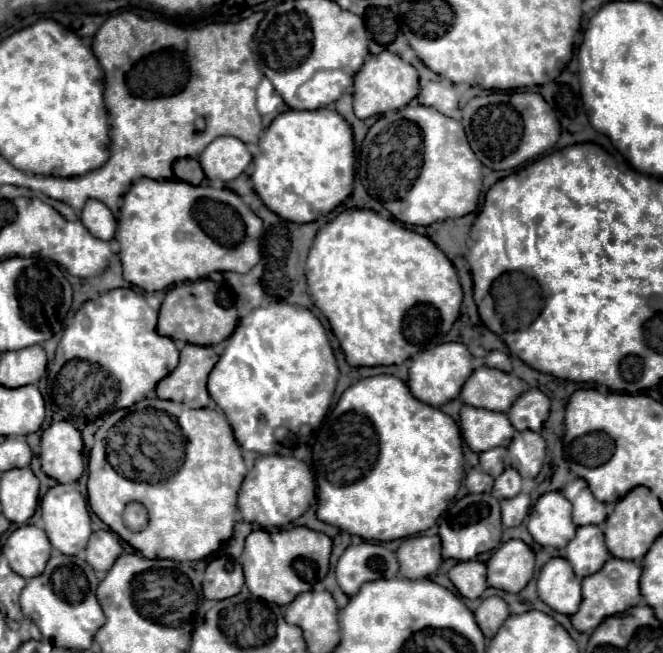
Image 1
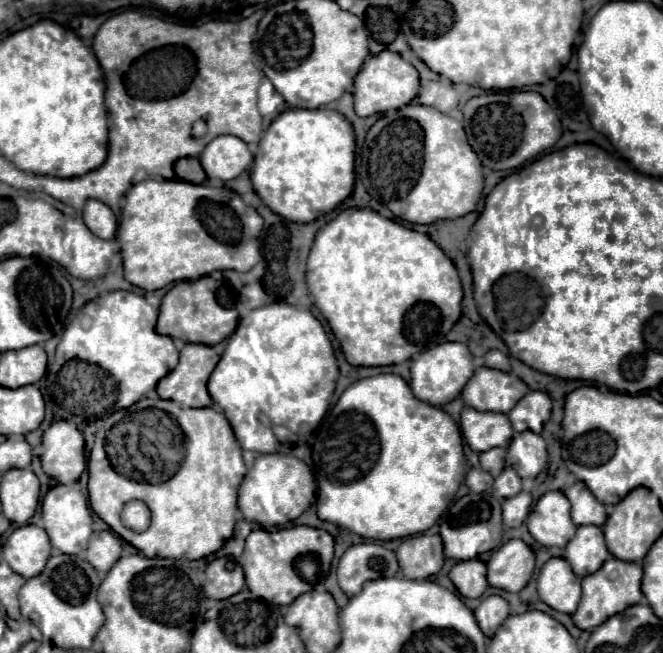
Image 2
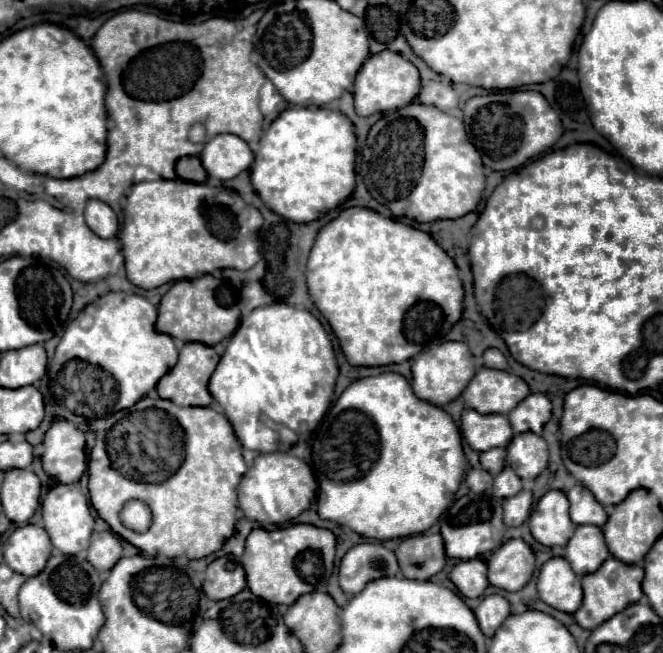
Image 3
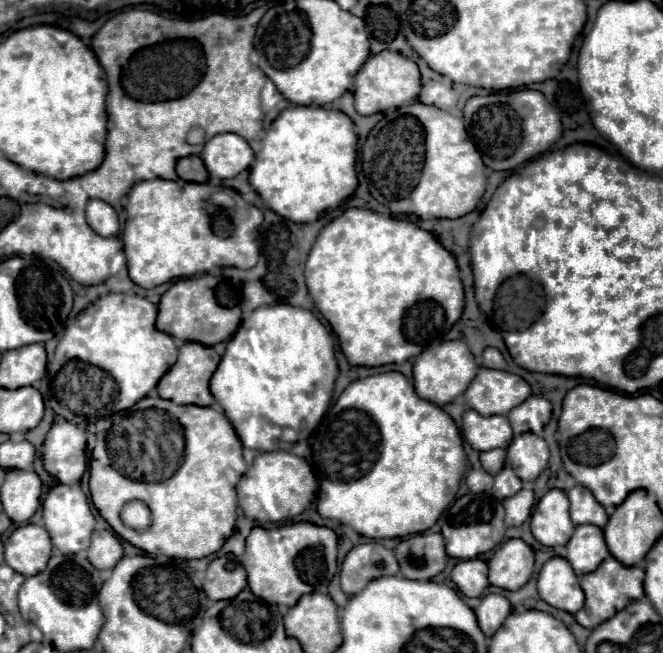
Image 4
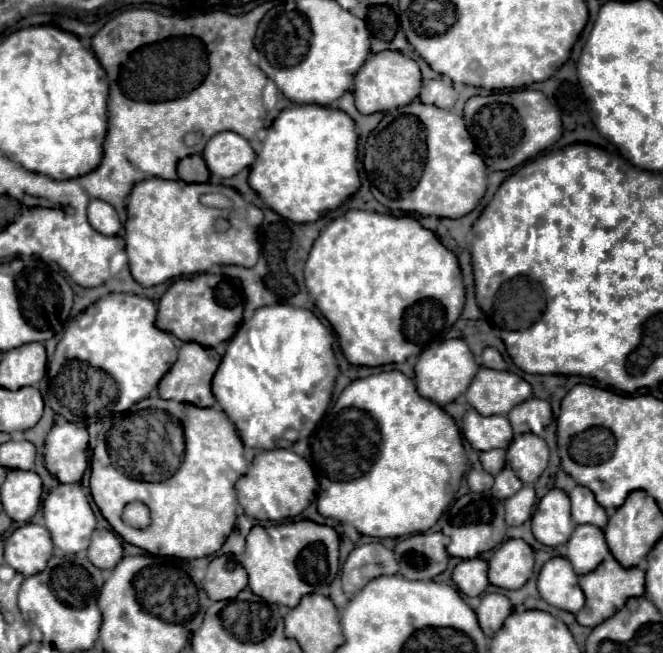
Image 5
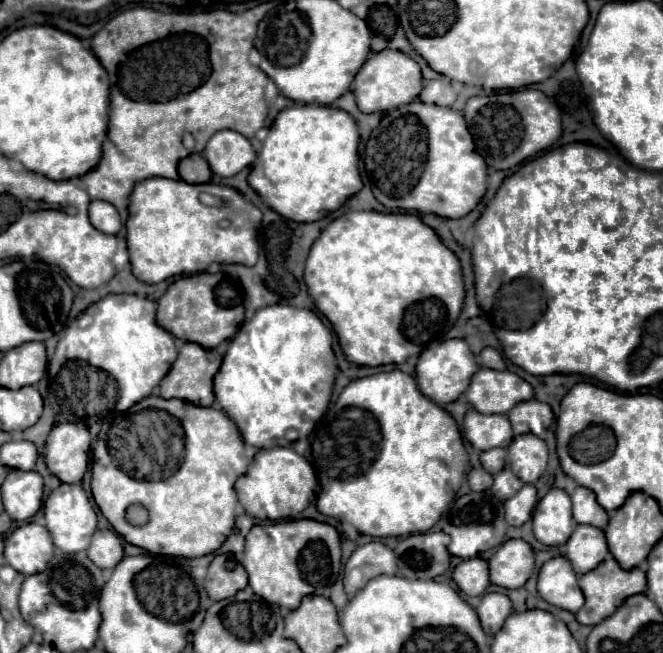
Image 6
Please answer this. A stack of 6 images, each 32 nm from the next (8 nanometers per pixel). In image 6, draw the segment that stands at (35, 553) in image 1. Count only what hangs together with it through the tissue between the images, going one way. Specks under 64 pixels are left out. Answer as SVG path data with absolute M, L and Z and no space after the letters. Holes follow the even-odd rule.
M34 522L18 526L6 540L4 558L20 574L36 574L46 568L54 556L50 532Z

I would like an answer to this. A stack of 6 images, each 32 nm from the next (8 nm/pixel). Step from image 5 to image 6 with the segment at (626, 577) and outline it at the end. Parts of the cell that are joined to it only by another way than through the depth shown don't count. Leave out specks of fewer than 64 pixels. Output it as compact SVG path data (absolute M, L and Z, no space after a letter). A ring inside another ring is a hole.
M606 556L592 572L584 574L578 578L580 580L580 588L586 596L586 604L576 612L576 620L580 624L598 624L604 618L608 618L610 614L616 612L616 608L624 602L624 596L632 596L632 594L640 594L646 592L646 572L642 568L634 568L634 570L622 570L620 564L616 564L616 560L612 556Z

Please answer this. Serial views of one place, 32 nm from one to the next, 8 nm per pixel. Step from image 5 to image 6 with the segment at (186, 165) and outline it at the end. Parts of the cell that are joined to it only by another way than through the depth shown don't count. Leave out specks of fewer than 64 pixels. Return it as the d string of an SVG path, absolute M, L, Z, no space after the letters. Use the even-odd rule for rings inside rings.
M190 154L184 160L180 160L178 172L180 172L180 178L190 184L204 184L204 182L210 182L212 178L212 170L208 168L208 162L204 160L202 154Z

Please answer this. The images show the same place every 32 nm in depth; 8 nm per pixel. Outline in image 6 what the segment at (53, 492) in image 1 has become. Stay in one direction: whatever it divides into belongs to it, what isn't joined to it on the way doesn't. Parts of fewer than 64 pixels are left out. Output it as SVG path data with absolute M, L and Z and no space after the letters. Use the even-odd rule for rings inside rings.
M60 484L56 490L52 490L44 502L44 516L46 516L46 528L52 534L54 546L62 552L80 552L86 550L90 544L90 536L96 530L96 512L80 484Z

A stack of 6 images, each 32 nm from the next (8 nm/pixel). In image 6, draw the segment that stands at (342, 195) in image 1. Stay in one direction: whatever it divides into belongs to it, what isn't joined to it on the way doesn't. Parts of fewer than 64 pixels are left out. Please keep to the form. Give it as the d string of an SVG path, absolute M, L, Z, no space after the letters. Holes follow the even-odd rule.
M296 104L292 108L284 108L268 128L264 146L248 174L248 184L260 194L262 202L280 216L294 222L314 222L322 212L338 210L350 196L362 190L364 184L358 170L358 140L356 120L346 110L320 104Z

